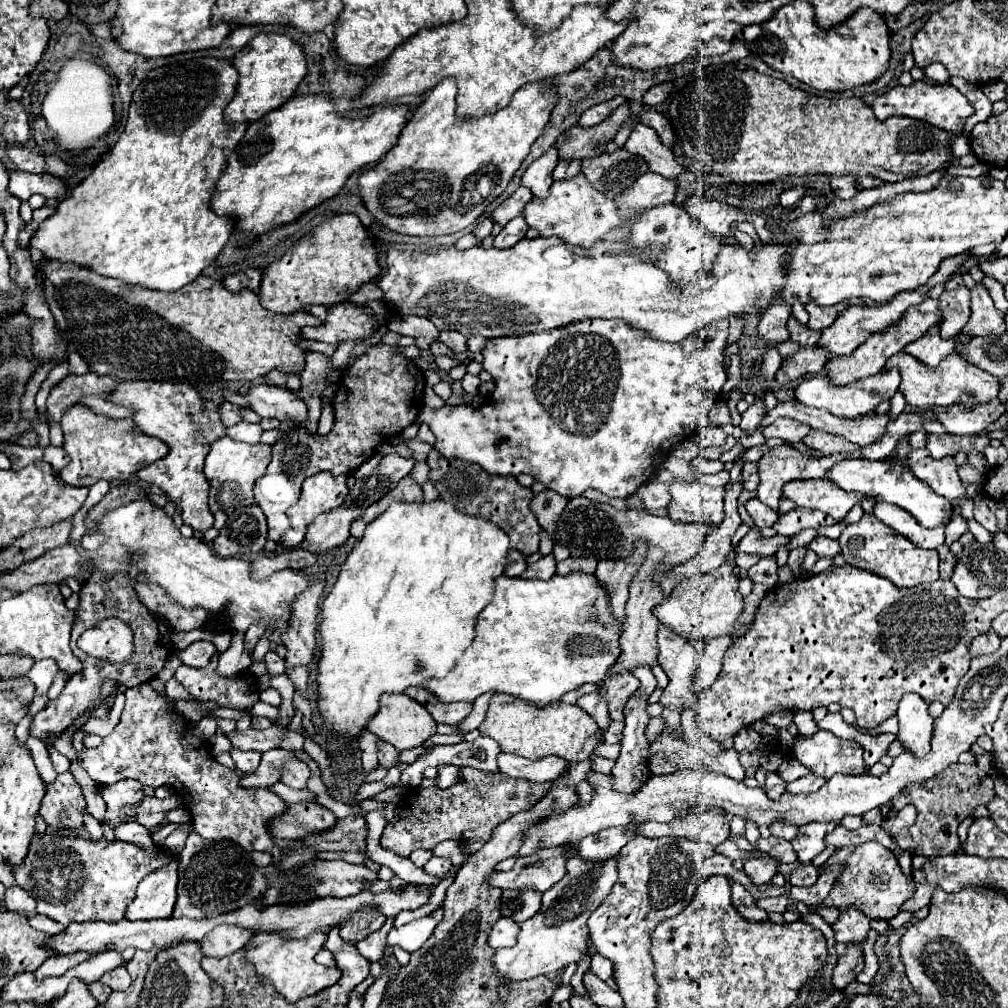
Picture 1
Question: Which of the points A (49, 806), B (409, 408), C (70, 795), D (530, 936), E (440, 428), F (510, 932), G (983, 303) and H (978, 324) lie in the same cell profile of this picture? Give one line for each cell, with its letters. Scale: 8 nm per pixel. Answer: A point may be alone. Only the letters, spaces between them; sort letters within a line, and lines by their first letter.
A C
B
D
E
F
G H

